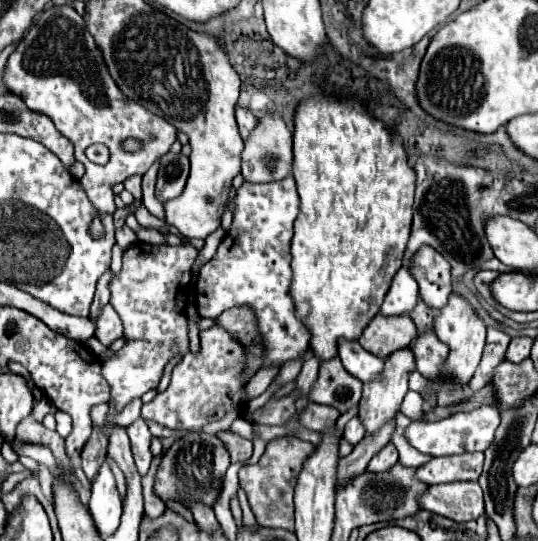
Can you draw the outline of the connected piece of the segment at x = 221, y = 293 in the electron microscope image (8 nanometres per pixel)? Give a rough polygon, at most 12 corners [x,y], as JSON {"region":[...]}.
{"region":[[294,178],[244,182],[196,308],[252,306],[264,366],[304,356],[290,296]]}

